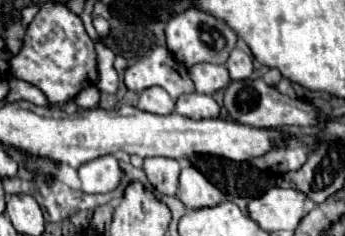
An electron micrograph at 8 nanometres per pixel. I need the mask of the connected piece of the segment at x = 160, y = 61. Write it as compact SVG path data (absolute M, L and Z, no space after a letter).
M157 46L153 52L145 54L131 68L127 68L125 84L135 92L141 92L149 86L161 86L173 100L181 94L195 92L185 64L179 64L165 46Z

